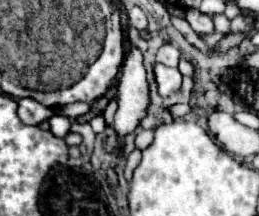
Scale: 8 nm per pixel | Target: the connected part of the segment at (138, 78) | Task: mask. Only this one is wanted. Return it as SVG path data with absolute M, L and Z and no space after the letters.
M134 46L128 48L118 84L118 112L114 118L114 130L120 138L134 132L148 106L148 82L142 66L142 54Z

